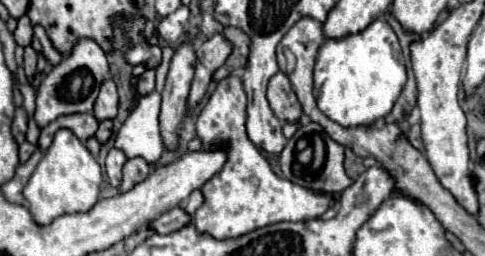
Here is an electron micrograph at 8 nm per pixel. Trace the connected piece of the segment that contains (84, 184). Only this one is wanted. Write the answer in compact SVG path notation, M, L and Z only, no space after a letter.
M59 130L53 138L53 144L37 164L35 172L31 174L23 196L29 202L31 216L35 224L45 226L51 224L55 218L73 212L89 212L99 200L99 188L103 182L101 168L91 152L83 146L83 142L69 130Z

